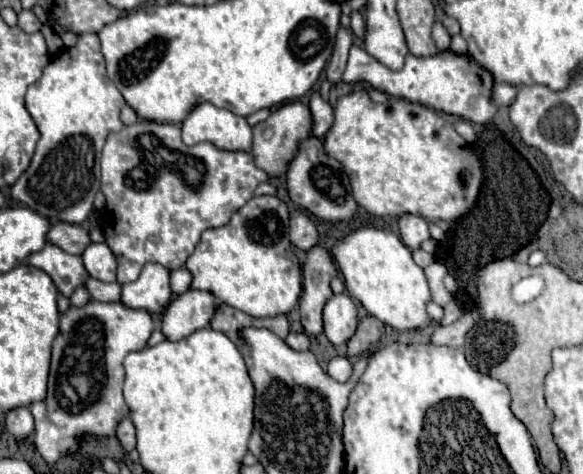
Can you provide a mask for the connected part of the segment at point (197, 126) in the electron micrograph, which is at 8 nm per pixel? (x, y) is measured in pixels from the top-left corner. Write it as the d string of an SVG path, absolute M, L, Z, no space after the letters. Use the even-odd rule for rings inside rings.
M211 102L197 104L181 122L181 130L187 146L211 142L225 150L251 150L253 132L247 120Z

